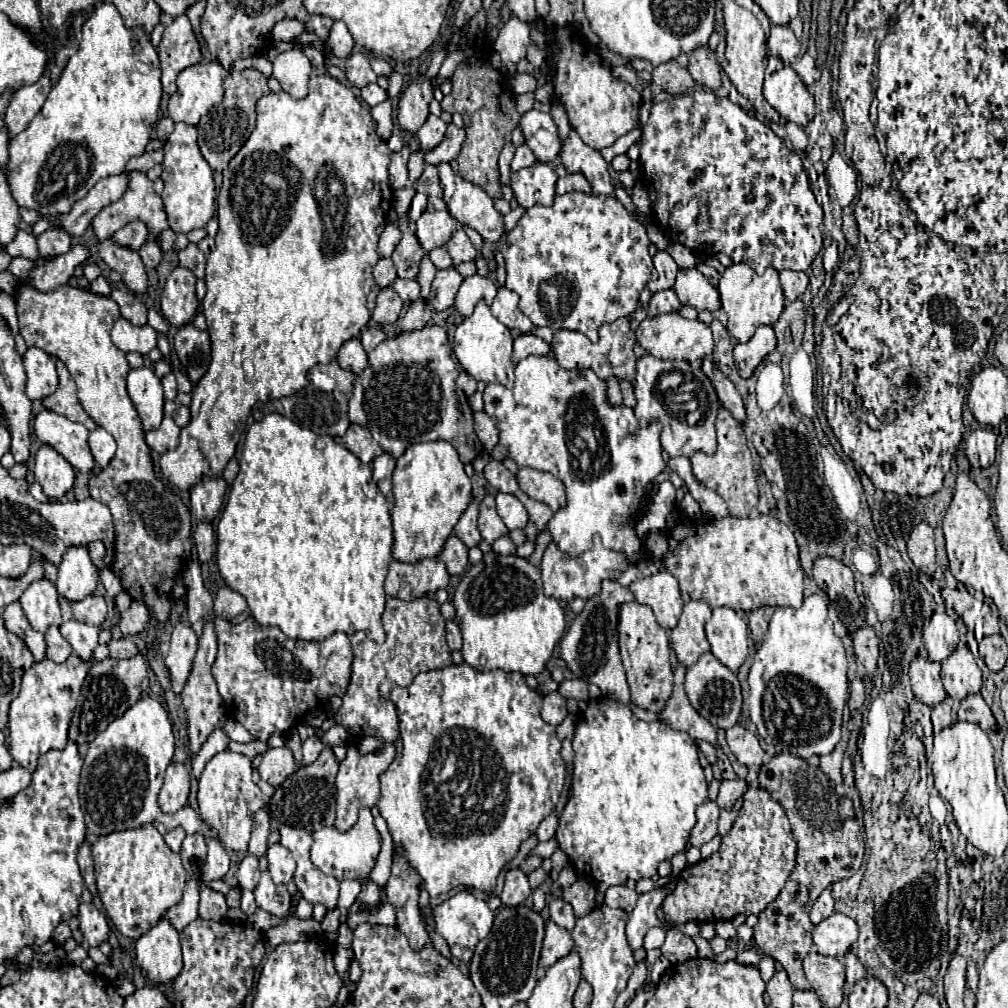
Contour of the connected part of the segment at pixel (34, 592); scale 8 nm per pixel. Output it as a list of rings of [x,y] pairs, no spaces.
[[[46,578],[36,580],[26,588],[24,594],[20,596],[20,604],[30,626],[38,632],[46,632],[48,626],[52,624],[56,626],[62,624],[56,586]]]

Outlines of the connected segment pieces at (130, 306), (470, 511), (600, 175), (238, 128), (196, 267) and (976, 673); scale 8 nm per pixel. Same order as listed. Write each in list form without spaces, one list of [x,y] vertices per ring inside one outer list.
[[[114,288],[114,290],[110,292],[110,298],[118,304],[122,318],[126,318],[130,324],[134,324],[134,326],[144,326],[144,324],[148,322],[148,320],[146,320],[146,314],[148,314],[146,306],[144,306],[132,292],[122,292],[122,290]]]
[[[472,500],[470,506],[460,516],[458,524],[454,526],[454,536],[460,538],[466,544],[466,548],[474,548],[474,546],[478,546],[482,542],[482,536],[478,532],[476,520],[478,520],[478,502]]]
[[[572,128],[570,134],[562,140],[560,162],[568,172],[580,172],[588,178],[594,194],[612,194],[614,196],[614,182],[608,172],[608,164],[602,154],[580,140],[576,130]]]
[[[232,70],[230,76],[224,80],[224,100],[198,122],[200,152],[204,154],[212,170],[222,172],[248,140],[256,122],[256,102],[270,92],[266,82],[268,78],[258,70]]]
[[[188,244],[188,248],[178,252],[178,260],[180,266],[192,270],[196,274],[196,278],[204,278],[204,266],[206,266],[206,258],[204,254],[198,250],[196,244]]]
[[[958,618],[960,628],[960,644],[958,648],[942,662],[942,682],[950,698],[964,700],[970,694],[980,692],[982,686],[982,670],[978,668],[970,648],[966,646],[966,628]]]

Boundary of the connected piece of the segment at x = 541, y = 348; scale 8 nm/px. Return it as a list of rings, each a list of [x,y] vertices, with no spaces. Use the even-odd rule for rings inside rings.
[[[520,334],[516,340],[514,340],[514,354],[512,354],[512,360],[514,364],[520,362],[522,358],[530,356],[530,354],[536,354],[536,356],[546,356],[550,352],[550,344],[534,334]]]

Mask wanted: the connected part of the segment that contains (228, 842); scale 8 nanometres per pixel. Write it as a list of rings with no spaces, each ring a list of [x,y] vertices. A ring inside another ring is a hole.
[[[230,750],[218,752],[212,756],[202,772],[198,786],[198,806],[200,816],[208,822],[216,832],[222,846],[230,852],[246,852],[250,830],[254,824],[254,814],[264,808],[262,792],[252,782],[252,762],[244,754],[234,754]]]

